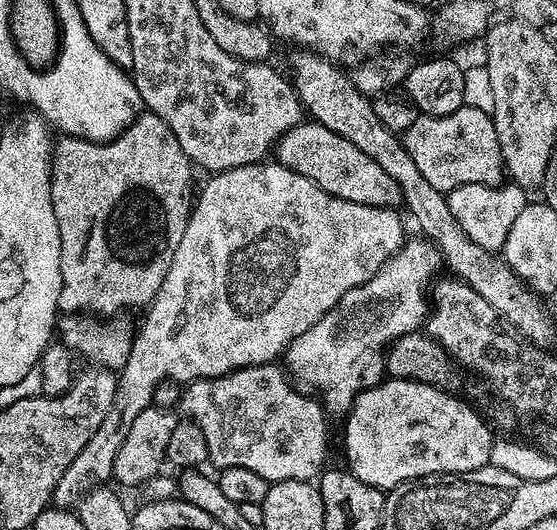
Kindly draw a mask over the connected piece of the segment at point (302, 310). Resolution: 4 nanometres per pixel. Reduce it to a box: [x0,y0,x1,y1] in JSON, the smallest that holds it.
[52,162,407,509]

